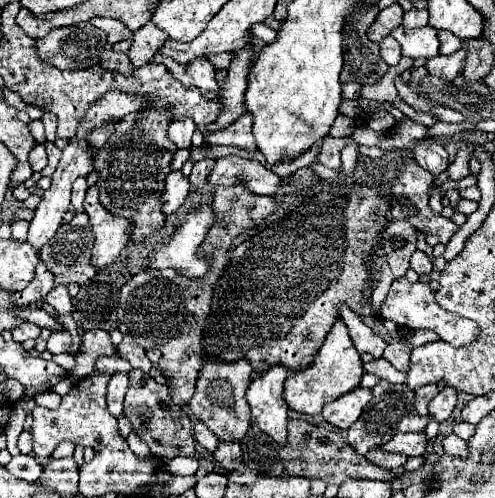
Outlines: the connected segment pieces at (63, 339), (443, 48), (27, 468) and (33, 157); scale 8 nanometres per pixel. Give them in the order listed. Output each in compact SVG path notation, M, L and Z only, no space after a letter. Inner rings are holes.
M52 333L48 339L48 351L52 355L70 353L70 347L72 347L72 337L68 333Z
M440 29L438 31L438 39L440 39L440 53L442 55L452 55L454 51L458 51L462 47L462 41L454 33L450 33L450 31Z
M16 455L10 459L6 469L24 481L36 481L42 475L42 465L32 455Z
M34 143L34 147L30 149L30 155L28 155L28 161L30 161L30 167L34 173L40 173L48 159L46 159L46 151L44 151L44 145L42 143Z

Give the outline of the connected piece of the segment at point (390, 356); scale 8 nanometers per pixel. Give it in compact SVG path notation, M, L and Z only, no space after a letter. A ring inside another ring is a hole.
M392 343L384 349L382 355L386 361L390 361L398 371L408 371L410 367L410 347L406 343Z

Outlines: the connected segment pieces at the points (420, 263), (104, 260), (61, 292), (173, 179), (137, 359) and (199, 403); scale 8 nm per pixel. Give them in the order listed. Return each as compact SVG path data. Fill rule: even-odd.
M416 251L416 253L412 255L412 263L410 263L410 267L412 267L418 275L428 275L428 273L432 271L432 263L430 263L428 255L422 253L422 251Z
M90 187L84 201L84 211L90 215L90 223L94 229L94 249L92 249L92 263L98 269L104 269L110 265L124 245L128 243L128 235L132 235L134 223L128 223L128 219L112 215L102 203L100 203L100 191L98 187Z
M56 285L44 299L46 299L48 305L52 305L58 311L58 315L64 315L64 313L72 311L70 295L68 295L68 289L64 285Z
M172 171L164 181L164 191L160 195L160 211L164 215L174 213L184 203L188 191L190 191L190 181L180 171Z
M130 333L124 335L124 339L122 339L122 343L116 347L116 351L118 351L118 355L120 355L122 359L126 359L134 369L140 369L140 371L144 371L144 373L150 371L152 363L150 363L150 359L146 357L146 351L134 341L134 337L132 337Z
M210 357L204 361L204 367L196 381L196 393L190 399L192 413L216 433L220 441L240 441L250 427L250 407L244 397L246 387L252 377L252 367L248 359L238 359L226 363L222 359Z

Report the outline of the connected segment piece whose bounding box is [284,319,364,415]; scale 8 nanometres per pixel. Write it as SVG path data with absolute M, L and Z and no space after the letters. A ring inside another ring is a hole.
M338 319L332 325L330 333L326 335L318 353L314 355L314 361L304 369L294 369L288 373L284 383L284 399L290 405L290 409L306 415L316 415L328 401L340 397L342 393L348 393L348 389L352 391L354 387L358 387L362 375L364 375L364 363L360 359L360 353L352 343L346 323Z

